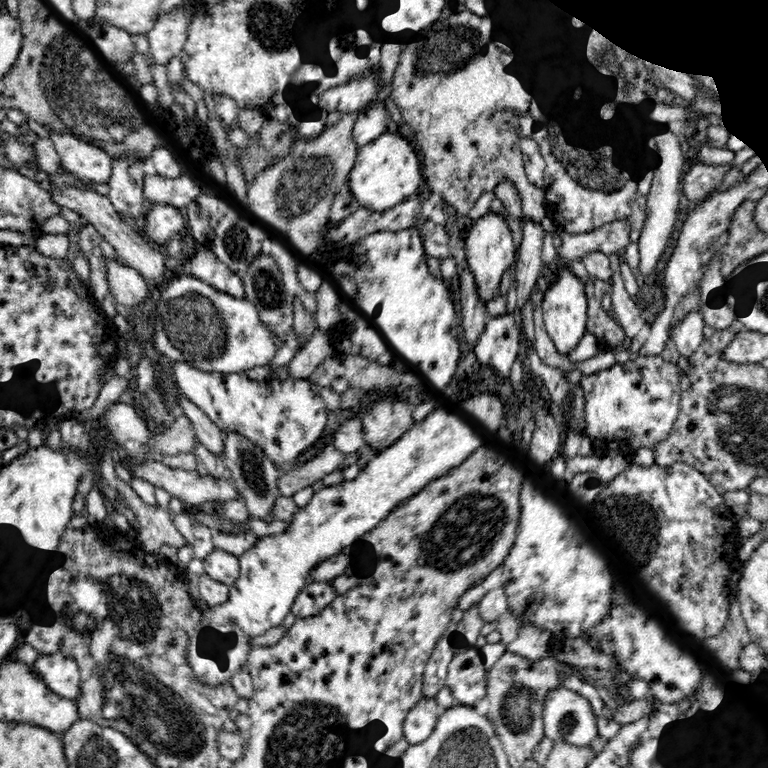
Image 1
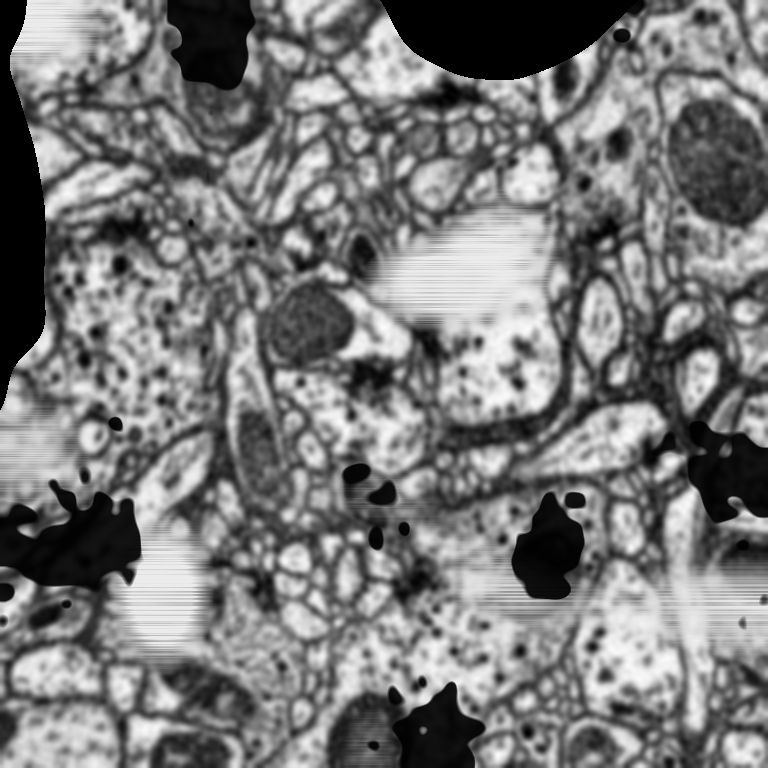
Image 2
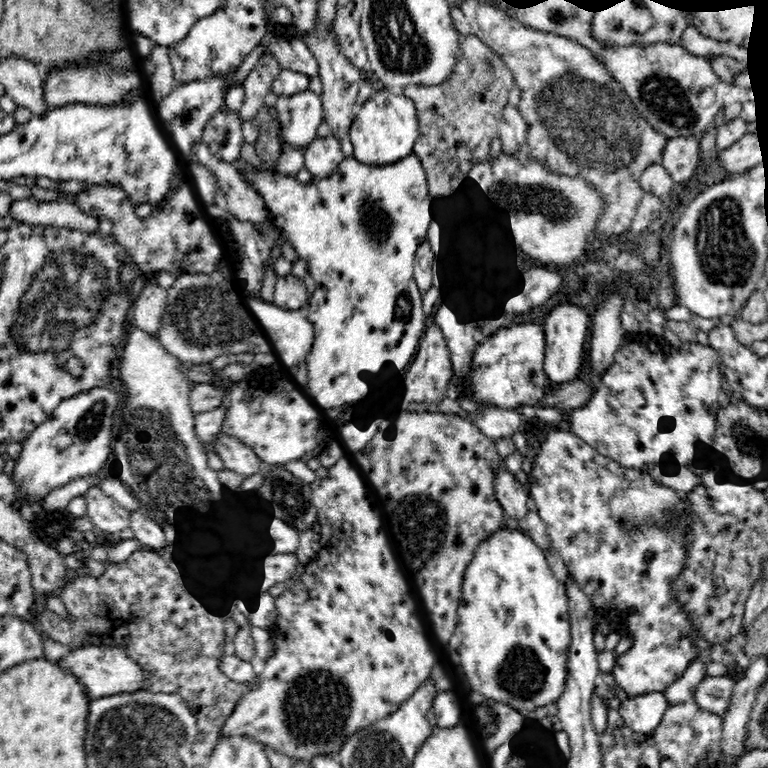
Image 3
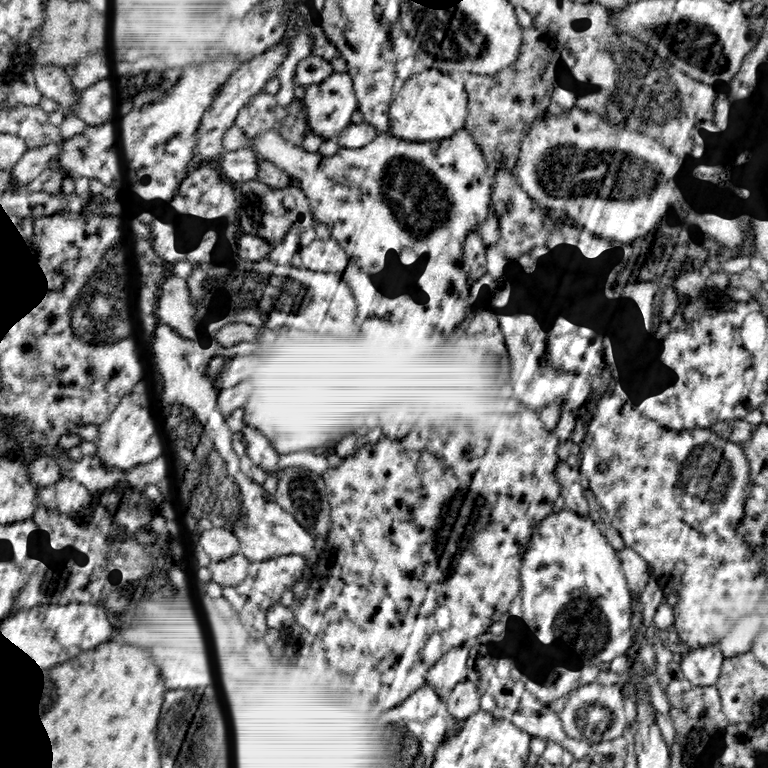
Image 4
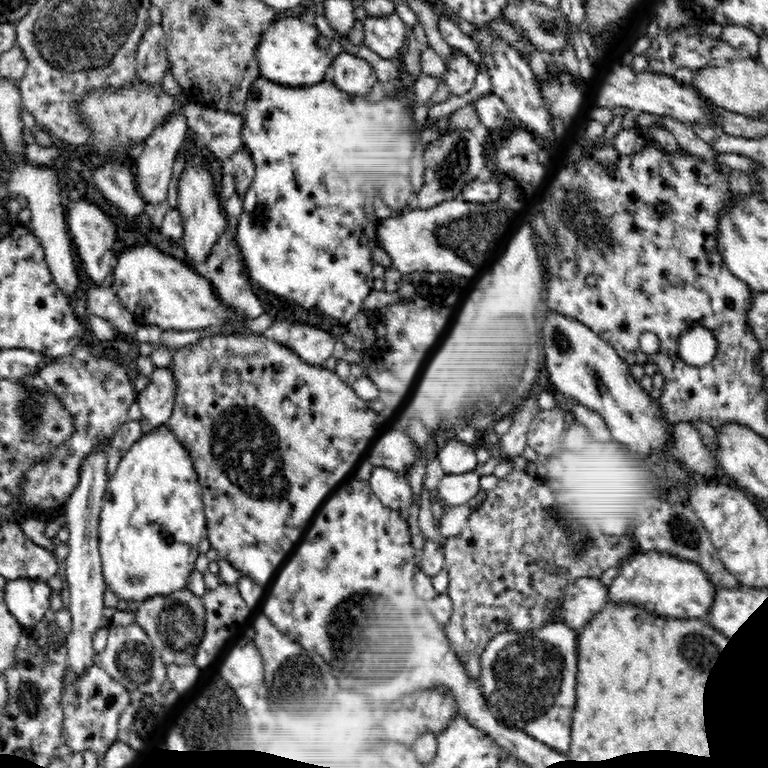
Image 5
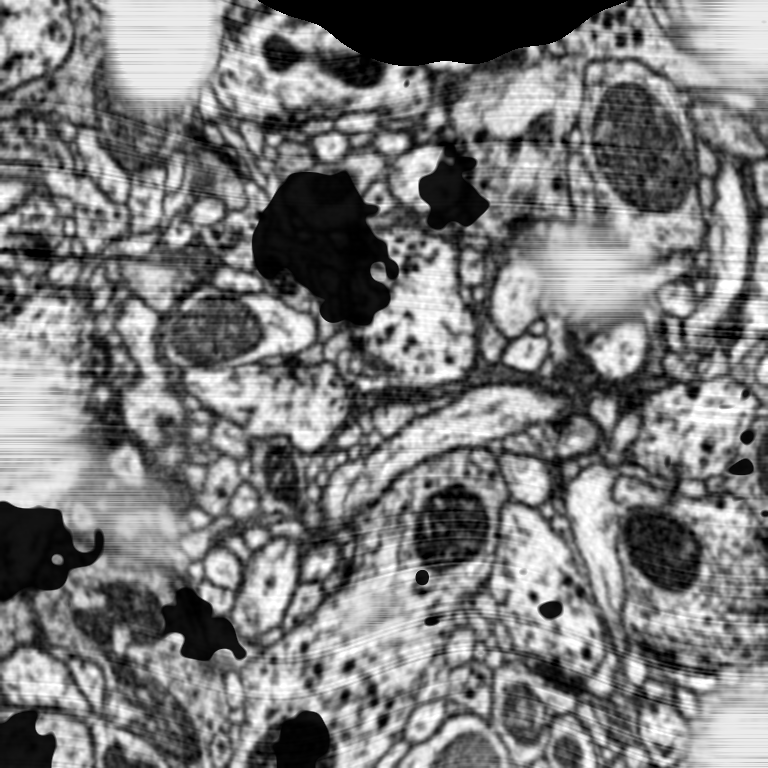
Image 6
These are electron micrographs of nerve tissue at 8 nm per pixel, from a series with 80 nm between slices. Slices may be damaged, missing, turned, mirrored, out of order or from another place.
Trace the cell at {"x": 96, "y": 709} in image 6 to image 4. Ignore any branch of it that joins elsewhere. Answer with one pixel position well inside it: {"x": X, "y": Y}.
{"x": 182, "y": 666}

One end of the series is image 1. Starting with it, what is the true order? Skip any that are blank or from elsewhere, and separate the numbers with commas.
1, 6, 2, 5, 3, 4

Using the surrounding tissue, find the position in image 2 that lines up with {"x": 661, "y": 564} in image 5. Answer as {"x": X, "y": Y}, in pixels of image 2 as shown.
{"x": 63, "y": 643}

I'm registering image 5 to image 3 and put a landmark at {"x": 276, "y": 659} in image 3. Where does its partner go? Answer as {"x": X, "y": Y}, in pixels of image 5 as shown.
{"x": 405, "y": 590}

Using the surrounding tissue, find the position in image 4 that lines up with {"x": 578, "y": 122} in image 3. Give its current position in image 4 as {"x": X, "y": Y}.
{"x": 626, "y": 87}

